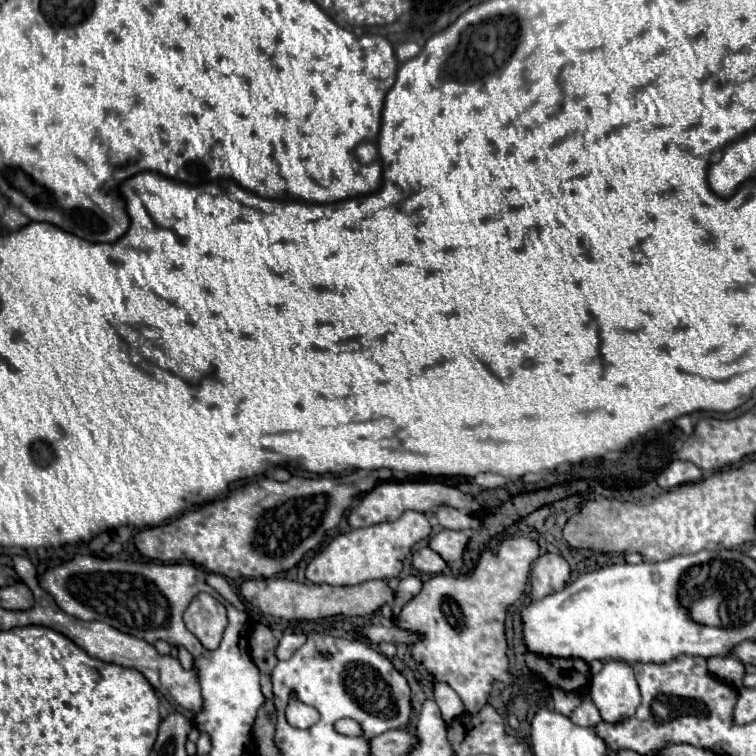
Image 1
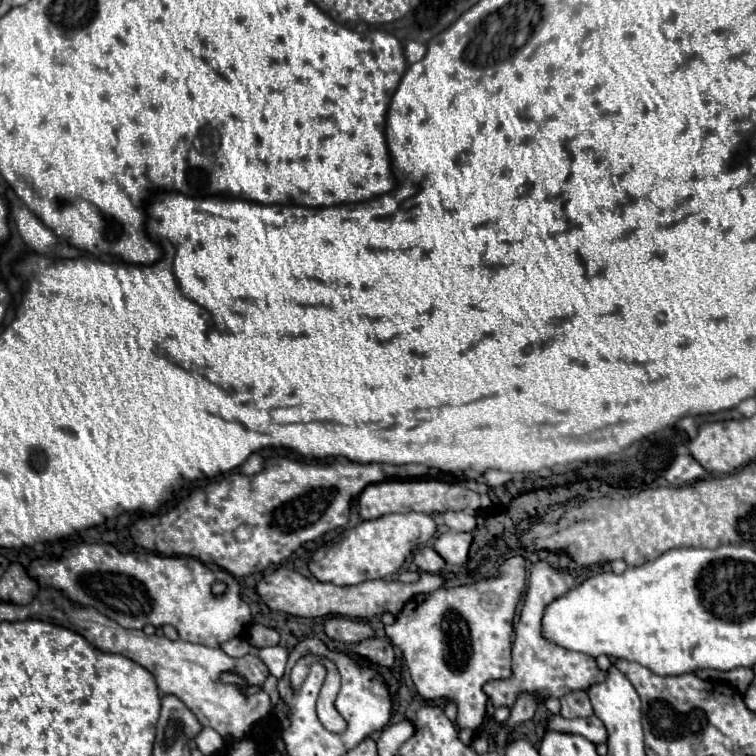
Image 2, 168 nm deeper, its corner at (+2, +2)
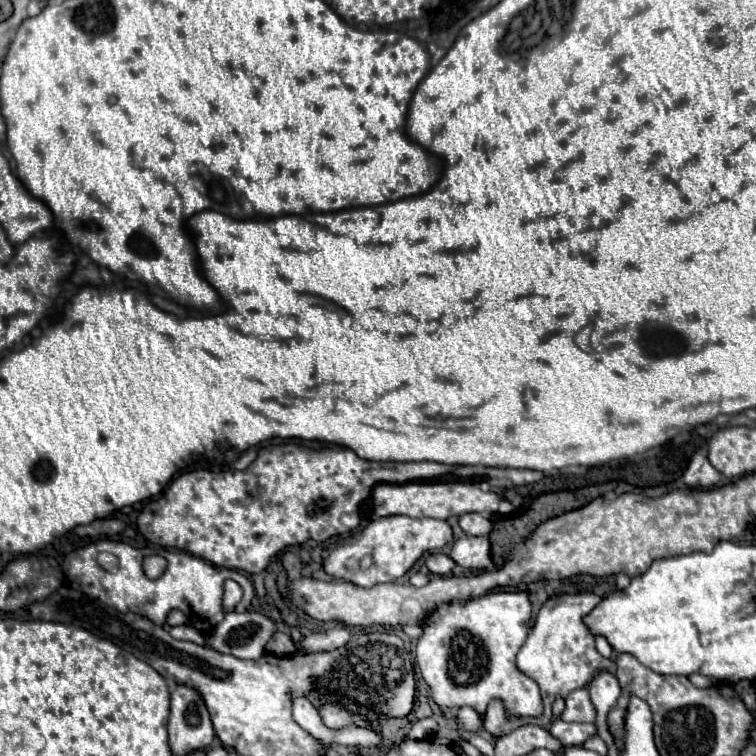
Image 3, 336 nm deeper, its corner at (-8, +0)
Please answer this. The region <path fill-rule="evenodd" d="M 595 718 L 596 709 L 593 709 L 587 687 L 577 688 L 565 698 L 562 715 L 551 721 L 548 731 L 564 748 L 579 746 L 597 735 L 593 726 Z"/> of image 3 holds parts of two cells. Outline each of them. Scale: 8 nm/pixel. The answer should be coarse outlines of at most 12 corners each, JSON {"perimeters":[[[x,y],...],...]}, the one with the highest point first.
{"perimeters":[[[587,687],[565,698],[559,718],[564,722],[593,723]],[[551,721],[549,734],[563,747],[597,735],[593,723]]]}

